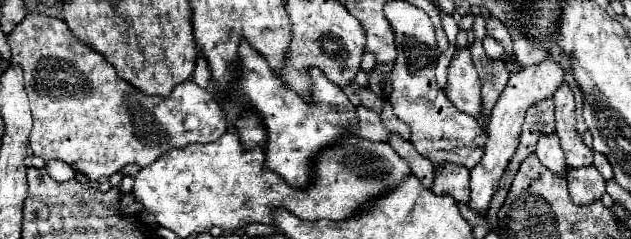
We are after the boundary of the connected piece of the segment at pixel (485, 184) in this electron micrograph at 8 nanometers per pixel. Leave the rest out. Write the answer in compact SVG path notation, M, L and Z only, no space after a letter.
M548 57L546 61L534 65L534 67L524 67L520 73L512 73L508 79L508 85L504 87L502 95L498 97L492 113L490 113L490 121L488 121L488 143L486 143L486 153L482 157L482 161L470 169L470 201L468 207L478 213L478 215L486 215L490 199L494 195L494 191L498 189L498 181L510 161L510 157L514 155L516 147L518 147L518 137L522 131L522 119L526 117L526 111L530 105L540 103L542 99L548 99L554 95L554 91L558 89L558 85L564 79L564 67L560 63L556 63L552 57Z

